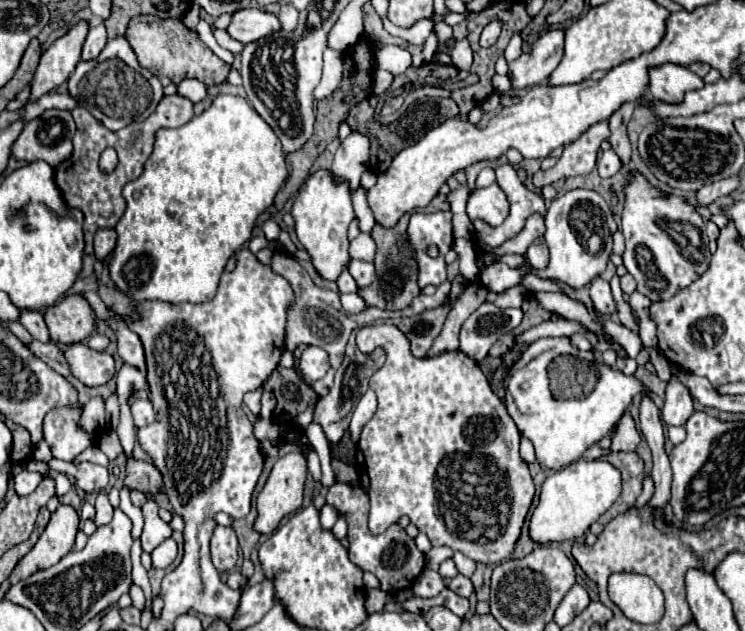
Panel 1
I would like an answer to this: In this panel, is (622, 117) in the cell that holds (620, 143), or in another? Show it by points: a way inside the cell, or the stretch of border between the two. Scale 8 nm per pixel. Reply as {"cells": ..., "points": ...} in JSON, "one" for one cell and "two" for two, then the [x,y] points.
{"cells":"one","points":[[613,129]]}

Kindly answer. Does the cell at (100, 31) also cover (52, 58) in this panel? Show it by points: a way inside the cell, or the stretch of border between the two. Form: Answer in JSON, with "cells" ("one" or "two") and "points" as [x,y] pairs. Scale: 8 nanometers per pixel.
{"cells":"two","points":[[81,60],[81,51],[86,36],[88,35],[89,29],[91,27]]}

